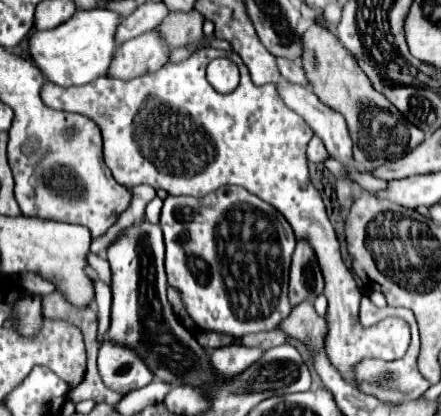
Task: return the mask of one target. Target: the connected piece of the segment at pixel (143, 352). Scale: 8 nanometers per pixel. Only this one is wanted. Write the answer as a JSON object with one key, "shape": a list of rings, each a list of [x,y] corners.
{"shape":[[[146,219],[126,227],[110,243],[108,263],[112,269],[110,339],[132,347],[160,381],[174,385],[212,383],[214,375],[210,369],[210,357],[204,353],[204,347],[198,345],[192,333],[178,321],[172,305],[166,299],[162,229]]]}

